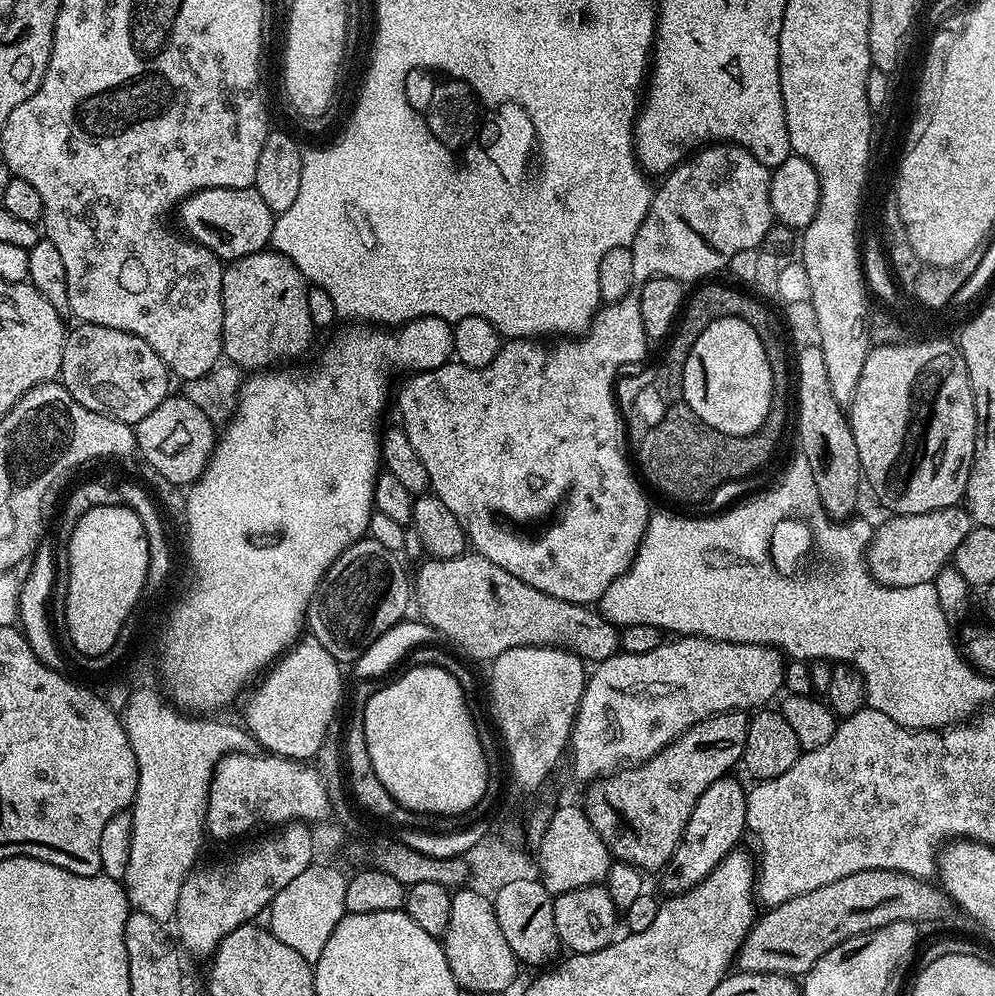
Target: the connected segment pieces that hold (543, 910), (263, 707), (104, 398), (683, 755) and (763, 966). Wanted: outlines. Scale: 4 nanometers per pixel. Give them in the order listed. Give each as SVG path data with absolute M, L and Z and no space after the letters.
M539 879L507 883L495 894L498 926L521 965L544 964L555 958L556 951L561 951L558 930L554 927L553 899L552 893L546 890L546 886Z
M308 634L297 640L259 677L258 683L247 693L249 696L244 704L244 721L242 721L247 735L251 739L253 736L264 747L261 749L265 753L284 756L288 760L308 762L321 755L325 747L324 739L328 736L328 727L336 720L336 711L340 708L340 695L344 692L344 676L340 672L343 672L341 664L328 653L322 642L318 642L318 638Z
M83 322L75 326L77 328L73 332L71 329L64 338L62 366L58 380L79 404L86 406L86 410L94 410L98 414L134 426L139 420L146 418L146 414L150 414L154 406L158 406L170 395L169 370L162 362L162 358L158 358L158 354L154 354L154 350L150 350L150 346L142 342L142 338L138 338L133 332L114 330L110 326Z
M747 711L718 713L687 728L675 742L656 752L654 758L605 775L589 787L592 789L588 792L588 804L583 805L584 813L619 863L632 864L648 874L655 868L660 870L667 865L686 830L686 822L690 822L690 814L694 814L698 798L702 798L702 794L714 782L729 775L735 764L739 765L743 761L749 721Z
M864 870L858 874L850 874L846 878L838 878L838 882L818 886L818 890L798 894L776 908L767 909L746 934L740 951L736 953L735 963L741 972L803 978L826 953L834 950L834 946L850 938L873 932L882 926L890 926L894 922L938 919L944 912L946 896L935 883L933 884L928 880L920 880L917 876L907 876L890 870Z

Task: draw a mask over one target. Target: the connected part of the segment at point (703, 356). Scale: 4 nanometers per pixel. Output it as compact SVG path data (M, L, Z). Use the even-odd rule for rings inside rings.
M724 317L718 318L717 321L711 322L706 326L706 330L702 330L702 334L698 334L698 338L694 342L694 346L688 352L688 357L683 366L683 376L681 378L681 386L683 388L683 403L690 406L690 410L694 410L694 414L698 414L698 418L702 418L702 422L706 422L706 426L714 426L714 430L718 430L727 436L752 436L762 425L768 421L768 411L771 406L772 384L770 364L766 358L766 350L763 349L762 340L749 323L744 322L741 318Z

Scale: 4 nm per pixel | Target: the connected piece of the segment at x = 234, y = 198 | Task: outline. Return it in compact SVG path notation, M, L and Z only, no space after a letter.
M203 188L187 196L178 205L180 224L187 239L201 244L222 262L231 262L246 254L265 251L272 239L276 216L266 206L262 194L251 188Z

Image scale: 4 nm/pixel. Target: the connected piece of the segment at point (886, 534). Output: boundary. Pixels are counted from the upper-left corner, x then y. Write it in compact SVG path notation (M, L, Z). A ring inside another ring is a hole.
M961 505L943 507L942 510L930 511L927 514L900 516L894 514L887 518L886 522L877 525L866 556L873 579L891 588L933 583L937 574L953 559L958 546L974 527L972 516Z

